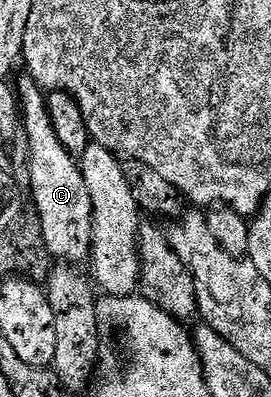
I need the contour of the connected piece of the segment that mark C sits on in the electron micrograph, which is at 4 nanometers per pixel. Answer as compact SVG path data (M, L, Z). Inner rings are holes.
M44 119L29 128L29 178L31 197L37 203L36 217L41 223L41 239L57 262L81 262L93 246L93 208L91 194L80 163L64 148L53 127Z

